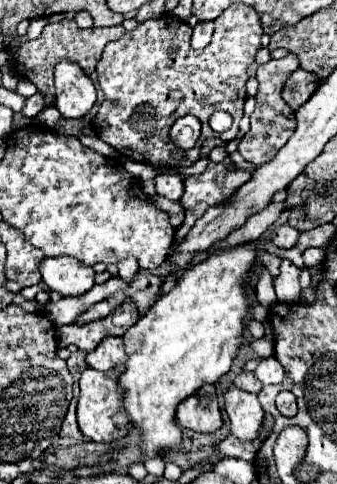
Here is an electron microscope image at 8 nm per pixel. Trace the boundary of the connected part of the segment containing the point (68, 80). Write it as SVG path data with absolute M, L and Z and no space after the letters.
M60 61L54 73L56 109L64 119L84 117L96 103L96 89L90 77L72 61Z

